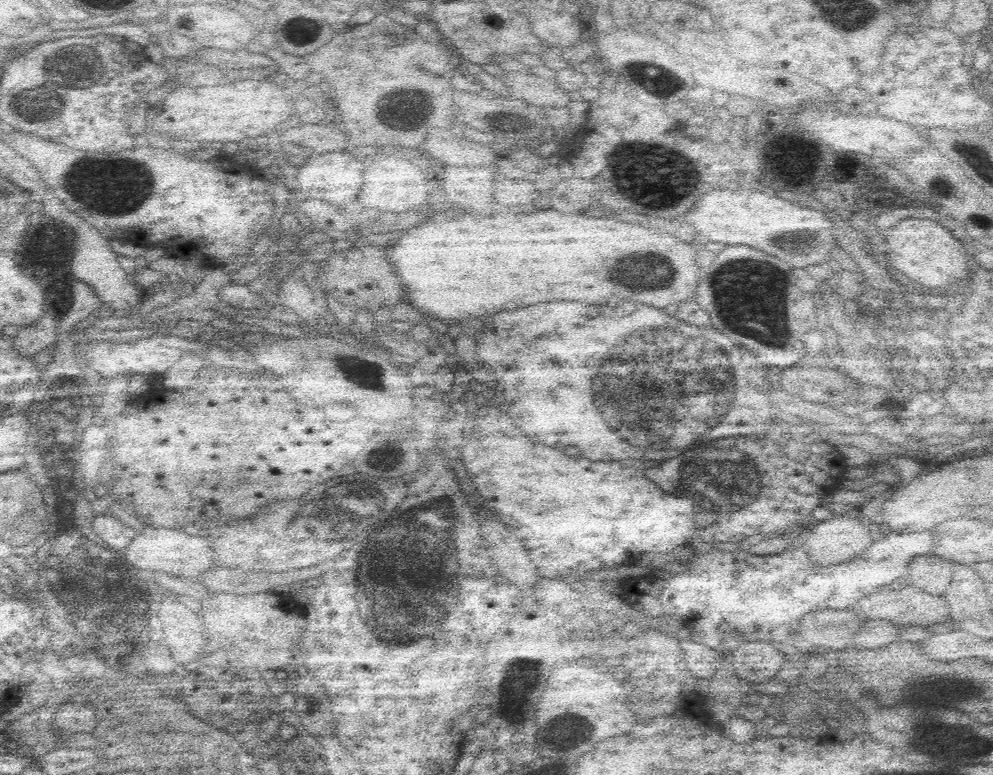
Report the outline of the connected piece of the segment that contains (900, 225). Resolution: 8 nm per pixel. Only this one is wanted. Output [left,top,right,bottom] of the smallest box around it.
[888,218,972,294]

